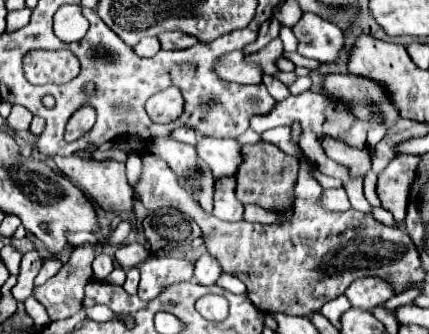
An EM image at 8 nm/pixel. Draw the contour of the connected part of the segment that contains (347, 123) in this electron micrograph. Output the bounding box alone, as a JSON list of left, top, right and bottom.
[249,91,371,213]

